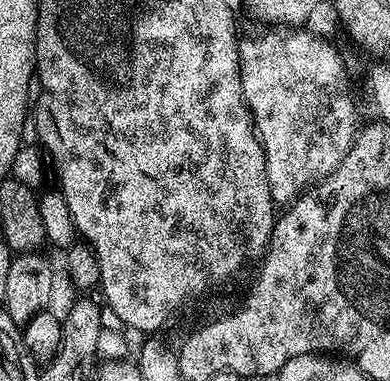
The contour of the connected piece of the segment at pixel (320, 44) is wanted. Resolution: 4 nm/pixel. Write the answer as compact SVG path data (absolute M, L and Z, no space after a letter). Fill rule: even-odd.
M276 29L263 35L238 40L240 85L246 108L254 120L254 129L266 162L270 198L278 205L290 205L303 193L323 182L350 152L360 132L358 103L350 88L350 75L342 55L326 39L306 29Z

